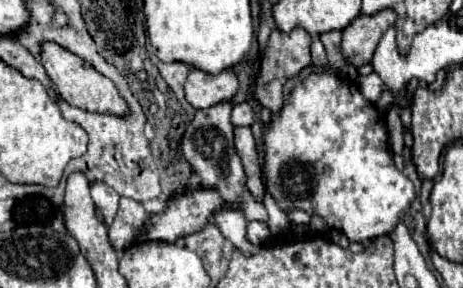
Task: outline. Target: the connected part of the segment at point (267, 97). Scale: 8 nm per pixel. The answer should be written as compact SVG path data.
M295 27L289 33L283 33L279 29L271 33L267 47L261 53L261 67L259 67L259 75L255 79L255 89L253 89L253 97L271 113L277 113L283 105L283 85L287 83L287 79L299 75L303 69L311 65L309 45L311 45L311 35L303 27Z

